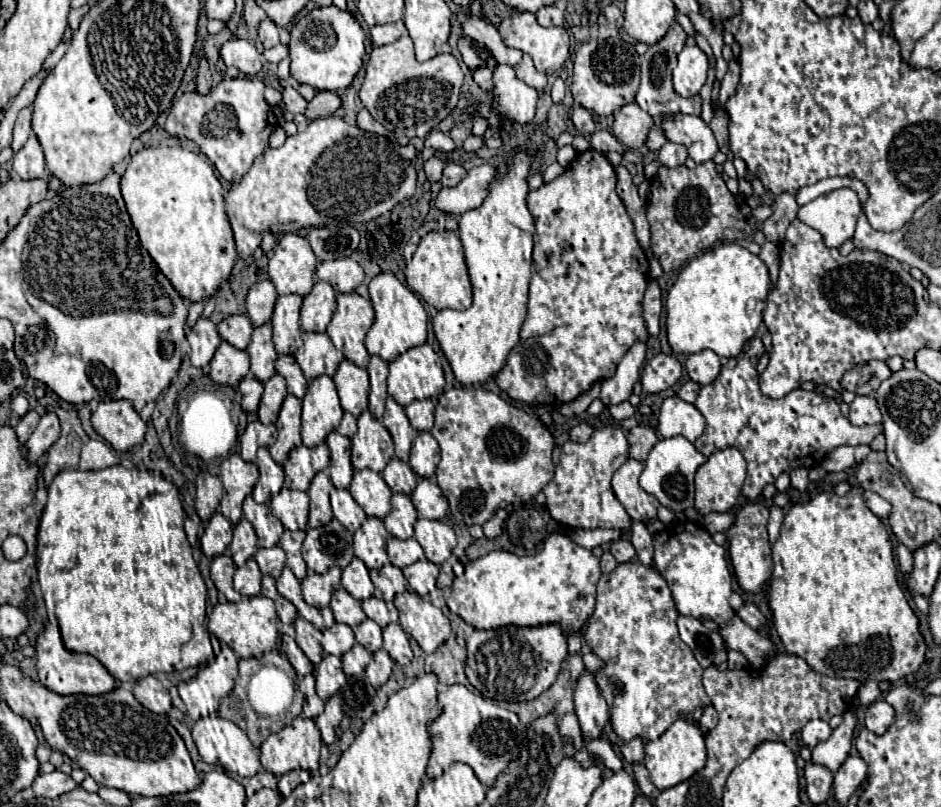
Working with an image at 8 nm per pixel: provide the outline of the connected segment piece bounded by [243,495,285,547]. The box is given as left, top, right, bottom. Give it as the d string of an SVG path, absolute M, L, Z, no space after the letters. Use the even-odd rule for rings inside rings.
M249 495L243 503L243 515L245 519L249 519L249 523L253 523L253 529L257 531L257 537L259 537L259 547L273 547L279 543L285 527L271 513L269 505L259 505Z

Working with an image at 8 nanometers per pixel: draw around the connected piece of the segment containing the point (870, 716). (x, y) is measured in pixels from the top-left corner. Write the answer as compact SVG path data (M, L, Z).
M879 699L879 701L875 701L873 705L867 707L865 727L869 731L883 735L889 729L891 723L893 723L893 707L885 699Z

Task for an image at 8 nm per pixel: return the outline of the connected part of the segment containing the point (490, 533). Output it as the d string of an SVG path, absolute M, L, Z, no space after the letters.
M499 509L495 513L493 519L489 519L487 523L483 523L483 531L485 531L485 537L487 539L495 539L503 533L503 525L505 525L505 519L507 519L507 513L503 509Z

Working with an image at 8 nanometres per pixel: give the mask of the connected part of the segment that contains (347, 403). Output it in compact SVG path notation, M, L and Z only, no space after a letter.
M343 359L337 367L337 373L333 375L333 381L337 385L341 407L359 417L361 411L367 409L367 397L369 397L367 371L363 367L357 367L349 359Z

